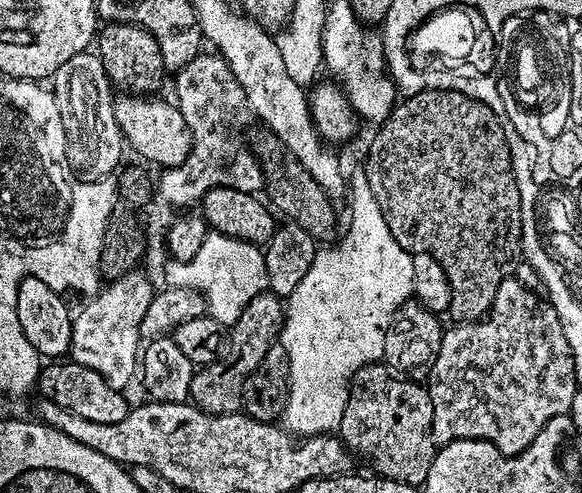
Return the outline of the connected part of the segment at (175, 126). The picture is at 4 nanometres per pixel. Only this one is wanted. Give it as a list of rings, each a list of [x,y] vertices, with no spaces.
[[[122,93],[114,100],[116,125],[120,125],[122,138],[138,155],[147,159],[145,162],[159,163],[159,168],[178,167],[190,155],[190,127],[184,121],[180,109],[173,102],[165,103],[162,97],[139,97],[133,93]]]

